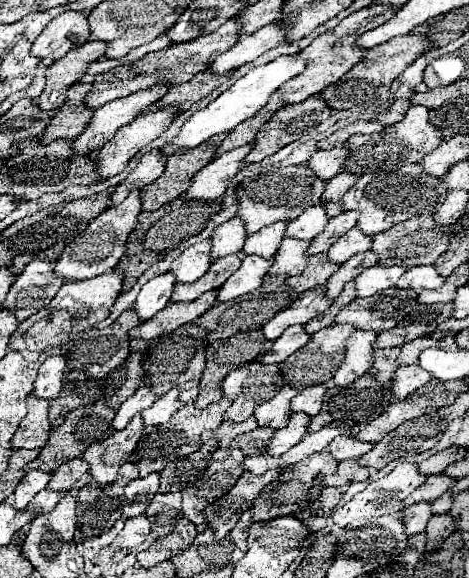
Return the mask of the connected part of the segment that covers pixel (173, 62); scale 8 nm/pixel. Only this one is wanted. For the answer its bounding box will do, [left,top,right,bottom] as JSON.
[87,19,241,109]

